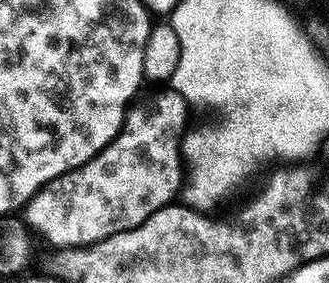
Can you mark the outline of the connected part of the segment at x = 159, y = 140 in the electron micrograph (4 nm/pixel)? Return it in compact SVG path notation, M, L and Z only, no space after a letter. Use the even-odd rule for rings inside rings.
M171 88L146 94L137 97L124 111L124 122L120 125L119 134L104 150L76 170L67 170L65 174L50 180L24 203L22 217L29 231L48 238L54 248L93 246L98 240L106 240L106 236L136 228L142 224L142 220L154 216L158 208L169 205L175 199L172 198L175 194L177 197L181 193L186 171L182 165L180 144L189 125L188 101Z

